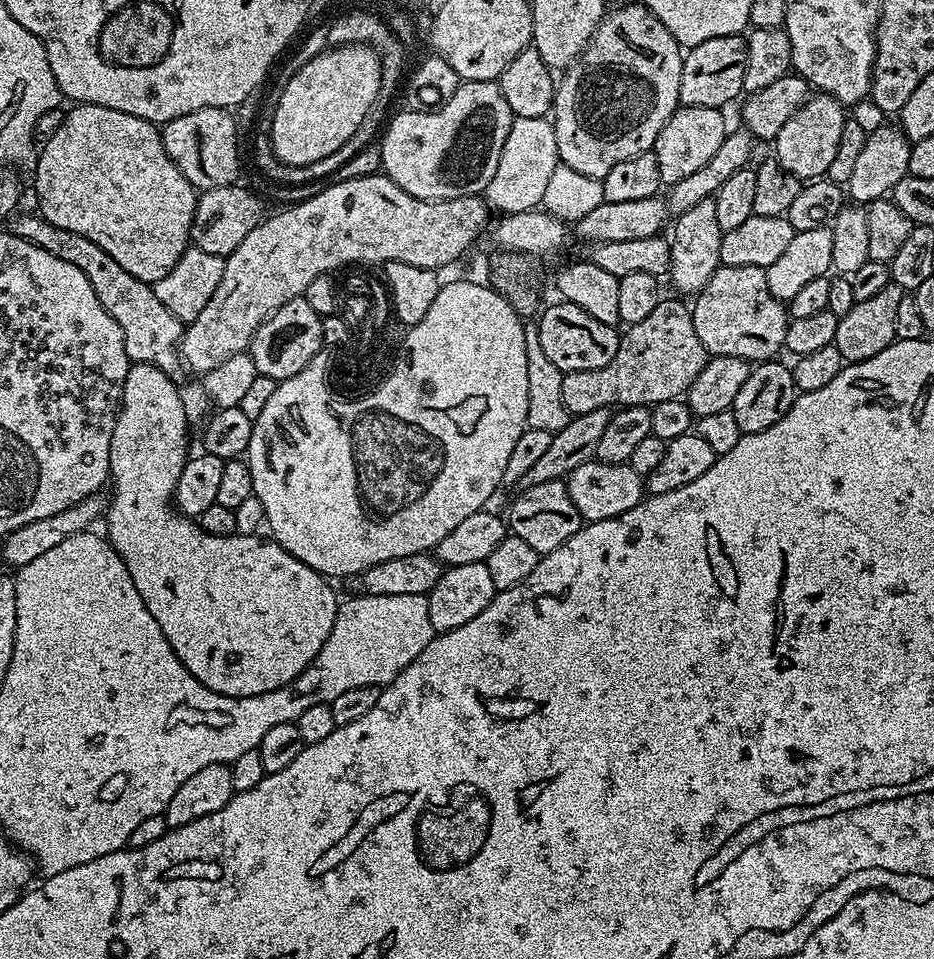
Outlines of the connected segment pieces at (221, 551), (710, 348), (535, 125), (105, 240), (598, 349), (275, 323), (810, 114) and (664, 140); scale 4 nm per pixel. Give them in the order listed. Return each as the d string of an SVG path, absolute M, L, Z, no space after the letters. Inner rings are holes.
M132 364L126 374L124 393L120 399L120 413L116 416L114 434L110 438L110 489L112 488L112 500L106 504L106 519L108 518L108 532L112 549L120 555L122 562L126 562L126 570L130 570L130 578L134 578L134 586L138 586L138 594L142 594L142 602L146 602L146 610L150 610L154 622L162 626L162 634L166 634L166 642L174 650L176 657L190 670L198 682L202 682L206 688L214 690L223 696L261 696L270 690L278 690L282 686L292 684L304 672L307 664L314 662L318 650L330 638L330 630L334 630L338 599L336 592L331 588L329 581L320 573L315 572L306 562L298 562L296 553L288 552L275 539L263 540L263 535L255 536L227 536L218 538L214 534L206 534L206 530L200 528L195 519L181 514L175 503L174 497L180 471L184 469L184 461L190 455L188 449L188 412L184 409L184 400L176 389L177 381L168 376L158 366L149 364Z
M721 266L706 282L701 292L695 293L696 304L691 305L694 331L709 357L729 356L742 358L749 362L763 362L773 359L776 351L784 348L784 339L788 329L789 314L787 307L770 294L770 286L766 286L764 269L758 266Z
M515 118L510 126L510 134L506 136L506 146L502 146L502 158L498 158L498 171L495 172L494 178L490 178L490 186L483 192L483 199L495 211L497 208L497 213L500 214L539 209L542 205L542 194L546 194L546 185L550 183L550 178L559 163L555 123L548 118Z
M76 104L72 106L72 109L69 107L65 111L62 126L58 126L58 130L54 130L54 135L49 140L43 141L41 148L44 149L41 152L39 149L34 160L34 165L36 164L36 200L40 203L39 215L54 226L62 226L62 230L74 230L74 234L82 234L82 238L90 238L90 242L94 242L94 246L102 246L102 250L106 250L106 254L110 254L110 258L114 258L114 262L118 262L118 266L122 266L122 270L126 270L126 274L134 274L134 278L150 285L156 284L159 279L170 274L174 266L178 265L178 260L182 258L183 252L190 247L198 195L198 189L184 177L182 170L178 170L178 166L172 161L170 154L166 154L166 146L162 142L160 133L161 129L157 125L151 124L149 120L138 118L134 114L126 114L122 110L110 110L106 106Z
M567 302L555 303L548 309L545 307L538 316L542 354L546 354L546 358L550 358L562 373L598 370L598 366L606 366L606 362L618 354L621 333L613 325L590 318L590 314L578 306Z
M303 298L286 302L274 314L258 326L251 342L250 355L257 373L271 382L287 382L301 372L324 348L322 338L322 318Z
M809 95L806 103L794 114L794 118L789 118L786 126L782 126L782 131L777 134L774 159L802 182L823 177L830 170L830 162L834 162L838 142L842 139L842 126L846 119L844 112L845 105L839 104L833 96Z
M683 106L676 109L666 126L662 126L662 134L658 134L656 147L654 149L658 158L658 174L660 183L671 186L682 182L689 174L694 174L714 158L718 146L722 146L725 136L730 131L730 125L724 121L725 113L718 108L707 108L706 106Z

